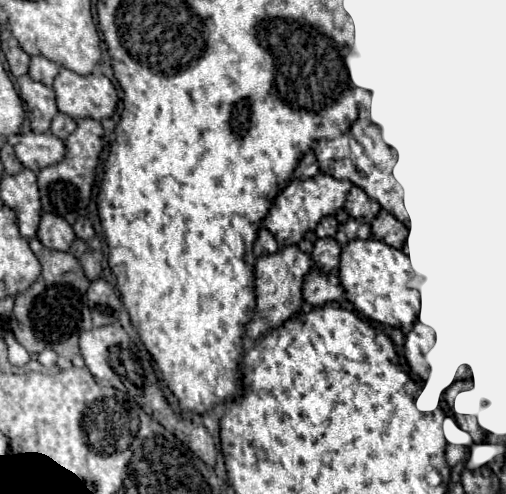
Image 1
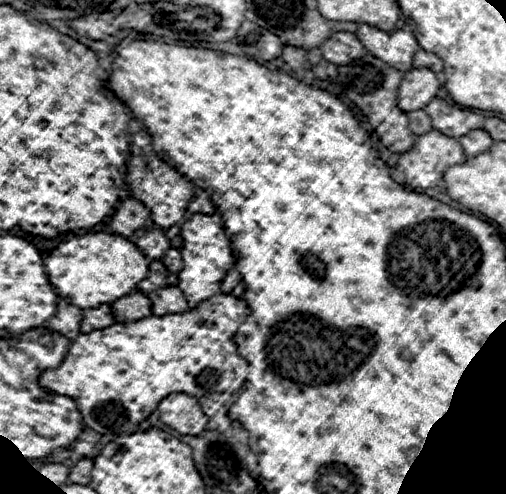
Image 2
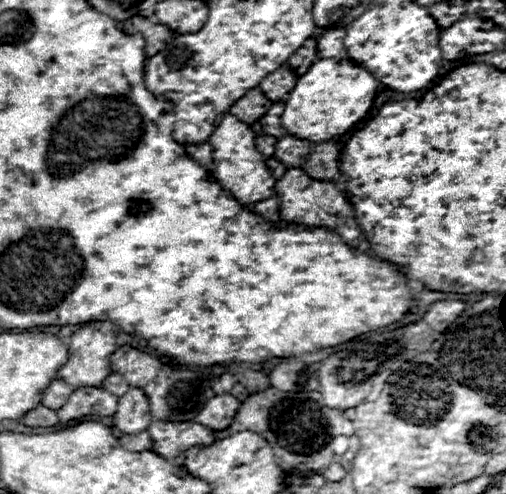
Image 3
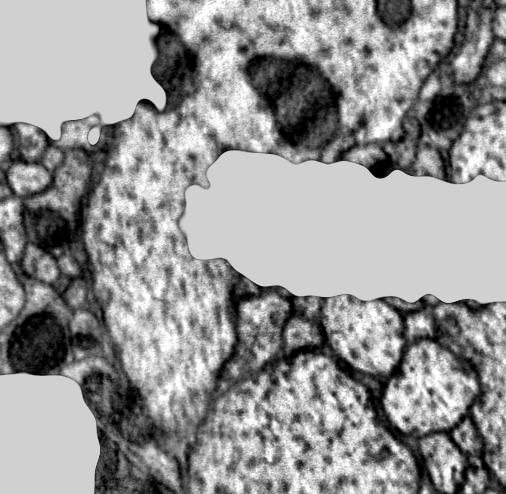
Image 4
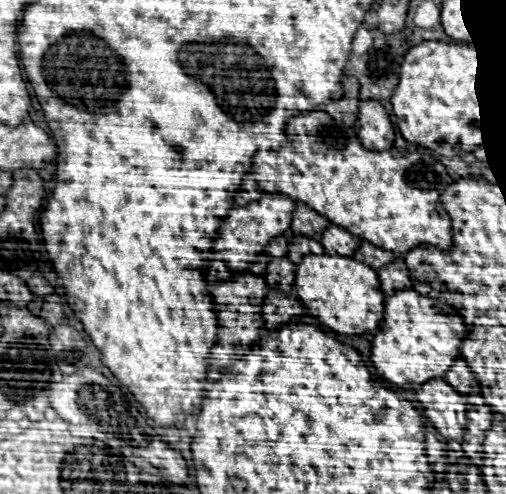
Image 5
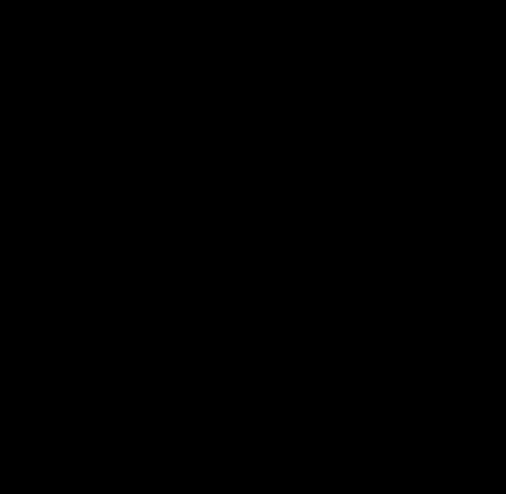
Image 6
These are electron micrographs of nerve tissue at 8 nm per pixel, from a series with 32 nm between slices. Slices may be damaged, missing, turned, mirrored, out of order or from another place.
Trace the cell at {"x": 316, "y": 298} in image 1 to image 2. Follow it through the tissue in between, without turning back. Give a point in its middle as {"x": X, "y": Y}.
{"x": 129, "y": 216}

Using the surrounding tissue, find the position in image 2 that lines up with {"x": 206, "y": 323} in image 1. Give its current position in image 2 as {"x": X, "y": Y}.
{"x": 176, "y": 107}

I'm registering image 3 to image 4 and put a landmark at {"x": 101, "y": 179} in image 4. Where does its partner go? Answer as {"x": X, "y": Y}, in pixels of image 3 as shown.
{"x": 143, "y": 340}

